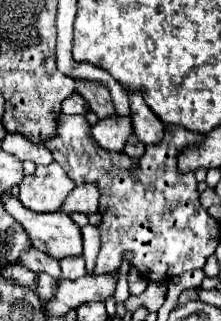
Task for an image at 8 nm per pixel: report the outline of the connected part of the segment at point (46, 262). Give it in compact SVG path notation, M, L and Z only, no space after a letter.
M28 249L22 253L22 261L20 261L26 269L34 271L34 273L48 273L54 279L62 277L60 271L60 263L54 257L48 257L46 253L40 253L38 249Z

